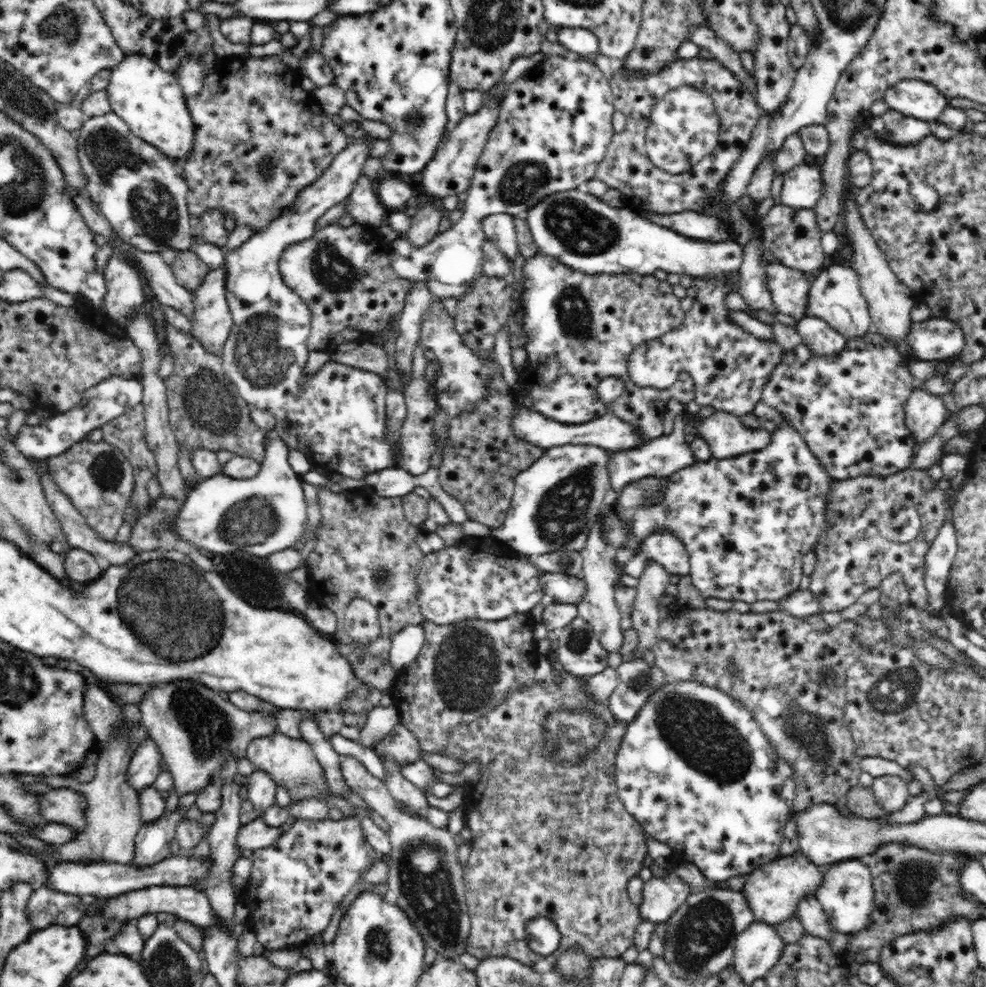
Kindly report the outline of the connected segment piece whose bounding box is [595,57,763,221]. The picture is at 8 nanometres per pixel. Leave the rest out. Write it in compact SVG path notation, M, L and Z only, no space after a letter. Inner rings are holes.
M699 57L678 59L657 73L645 75L626 73L626 69L621 67L613 72L609 81L615 96L616 111L620 111L626 117L626 128L623 132L614 134L595 178L606 183L609 188L620 190L626 207L631 210L651 212L660 216L696 211L724 221L724 213L720 211L714 194L744 152L754 128L763 116L754 93L718 60L705 60ZM680 86L692 86L710 95L720 117L720 134L712 152L690 167L690 170L673 175L658 168L649 159L645 148L645 131L648 129L654 105L666 92Z

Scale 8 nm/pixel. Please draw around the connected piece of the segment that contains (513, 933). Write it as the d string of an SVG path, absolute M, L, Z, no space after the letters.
M565 670L561 671L561 679L559 682L554 682L553 680L544 681L544 682L534 682L528 686L520 686L518 690L514 690L514 692L510 692L506 698L504 698L504 702L502 704L498 704L494 710L490 710L490 712L486 713L486 716L481 716L476 720L473 720L469 723L460 723L454 731L450 733L448 736L448 744L444 751L441 751L440 755L448 755L449 757L454 757L456 759L460 759L462 762L462 767L465 766L466 763L478 760L480 763L479 766L479 774L480 778L476 784L472 784L470 788L466 789L466 804L464 804L463 812L465 817L465 823L470 828L471 832L471 851L469 854L468 861L463 867L464 869L464 886L465 886L465 899L468 907L468 914L470 917L471 927L470 927L470 936L466 938L466 952L468 952L471 956L474 956L478 960L482 960L484 958L488 958L488 956L508 956L514 960L518 960L521 964L526 964L527 966L532 967L537 960L542 959L540 955L536 952L533 952L528 945L528 940L526 939L526 922L528 920L534 920L534 918L538 918L538 916L545 916L549 918L560 932L561 938L561 946L562 952L564 952L563 948L574 949L575 952L580 952L580 950L584 950L587 954L590 954L595 959L600 959L602 957L605 958L621 958L622 954L633 946L634 938L635 938L635 930L636 927L642 922L640 919L639 908L636 906L629 897L627 893L627 884L628 881L633 877L639 874L640 869L643 867L642 862L644 857L648 854L648 847L646 846L646 839L648 835L642 830L640 823L626 810L626 807L623 805L623 802L620 800L619 792L617 789L617 784L615 783L615 758L616 754L618 754L618 748L620 748L620 744L624 733L626 732L628 722L622 720L616 720L615 716L611 713L607 702L600 702L600 704L596 704L589 696L587 696L587 692L585 691L585 686L583 686L583 677L574 676Z

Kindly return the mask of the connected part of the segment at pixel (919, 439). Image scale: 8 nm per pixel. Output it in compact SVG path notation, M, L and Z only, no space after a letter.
M918 387L914 388L912 394L908 397L904 406L904 413L906 413L906 425L914 434L915 446L918 447L935 434L938 427L948 418L950 411L946 409L940 395L928 393L926 389Z

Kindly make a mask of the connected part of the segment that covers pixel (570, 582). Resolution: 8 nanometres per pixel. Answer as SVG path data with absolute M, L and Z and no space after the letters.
M560 572L540 574L542 590L549 601L560 604L578 605L586 594L586 581L582 577L570 576Z

